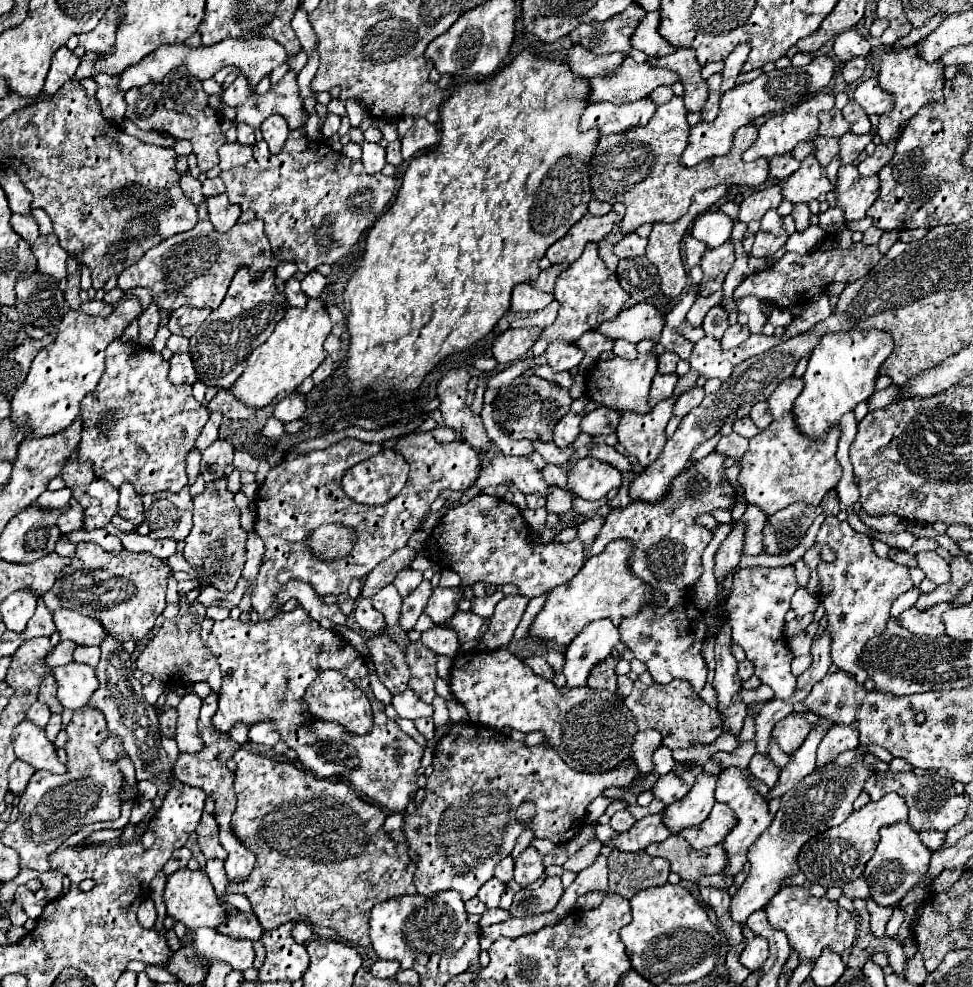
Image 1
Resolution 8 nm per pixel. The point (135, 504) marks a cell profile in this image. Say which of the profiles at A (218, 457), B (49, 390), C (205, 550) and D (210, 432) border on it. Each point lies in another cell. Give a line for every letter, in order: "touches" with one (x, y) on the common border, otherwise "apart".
A: apart
B: apart
C: apart
D: apart

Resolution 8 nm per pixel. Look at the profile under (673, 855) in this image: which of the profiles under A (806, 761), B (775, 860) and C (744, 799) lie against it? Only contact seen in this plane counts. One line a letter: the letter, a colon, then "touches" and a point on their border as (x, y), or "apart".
A: apart
B: apart
C: touches (725, 857)

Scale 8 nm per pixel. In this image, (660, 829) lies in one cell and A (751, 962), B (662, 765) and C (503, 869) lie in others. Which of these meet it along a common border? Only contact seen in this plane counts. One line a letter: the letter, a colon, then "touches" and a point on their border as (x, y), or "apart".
A: apart
B: apart
C: apart

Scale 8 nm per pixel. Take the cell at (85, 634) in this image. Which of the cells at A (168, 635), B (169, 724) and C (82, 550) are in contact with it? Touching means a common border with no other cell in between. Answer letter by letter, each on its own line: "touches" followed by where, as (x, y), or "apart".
A: apart
B: apart
C: touches (86, 615)

